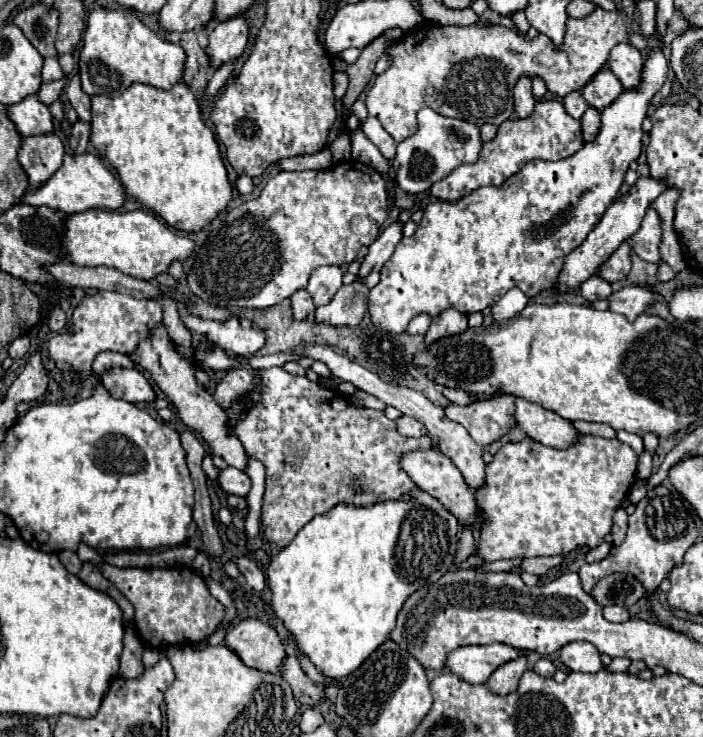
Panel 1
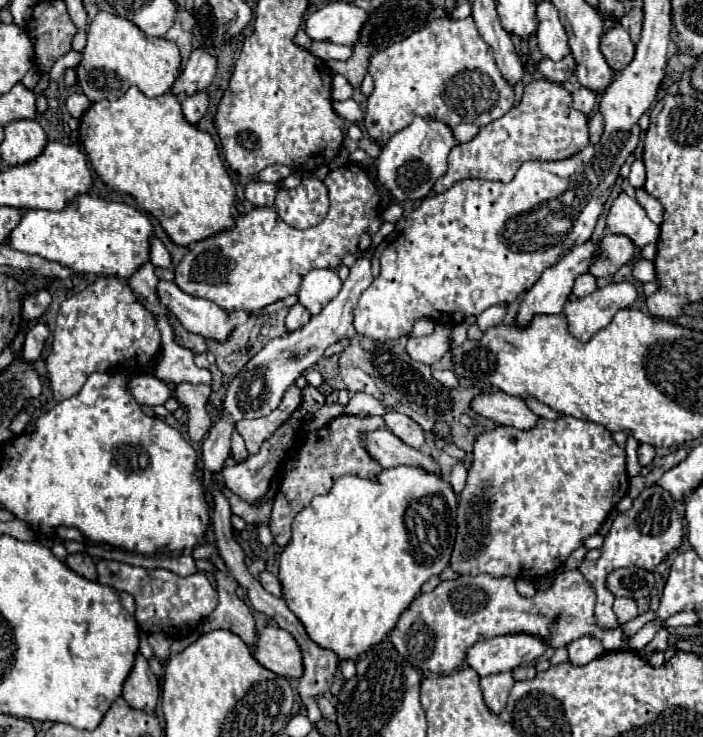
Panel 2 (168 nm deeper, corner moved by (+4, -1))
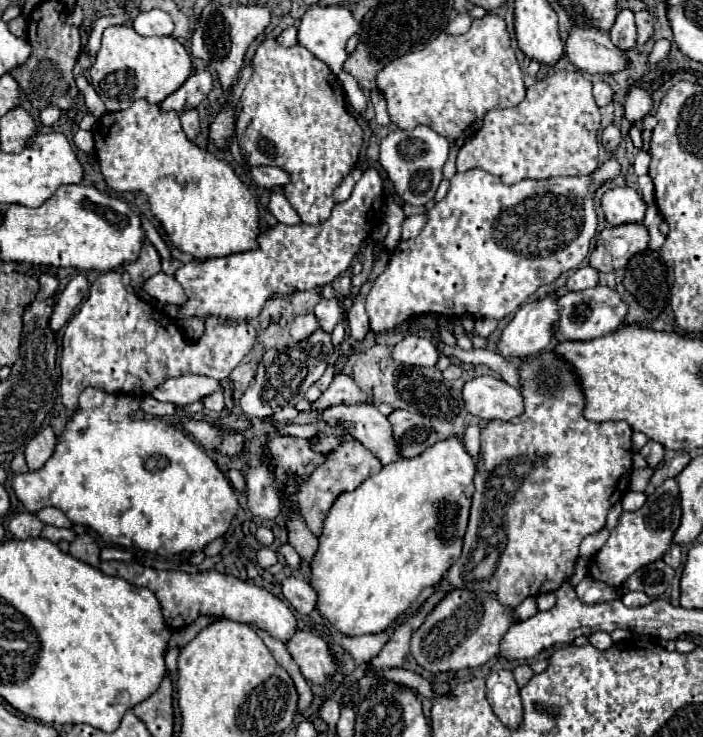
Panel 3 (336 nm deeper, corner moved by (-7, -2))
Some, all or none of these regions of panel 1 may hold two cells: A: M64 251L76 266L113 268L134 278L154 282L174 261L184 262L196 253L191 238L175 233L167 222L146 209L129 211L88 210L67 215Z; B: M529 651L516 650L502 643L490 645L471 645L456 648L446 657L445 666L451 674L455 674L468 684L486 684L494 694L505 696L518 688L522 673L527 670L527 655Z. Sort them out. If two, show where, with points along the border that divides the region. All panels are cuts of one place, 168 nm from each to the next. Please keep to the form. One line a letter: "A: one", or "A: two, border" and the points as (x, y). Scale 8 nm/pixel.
A: one
B: two, border (526, 655), (517, 655), (502, 663), (487, 678), (485, 683)

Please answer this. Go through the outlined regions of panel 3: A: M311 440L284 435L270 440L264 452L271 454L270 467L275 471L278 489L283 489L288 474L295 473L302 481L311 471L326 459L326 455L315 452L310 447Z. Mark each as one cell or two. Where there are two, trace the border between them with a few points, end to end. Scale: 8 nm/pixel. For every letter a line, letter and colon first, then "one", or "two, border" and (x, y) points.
A: one

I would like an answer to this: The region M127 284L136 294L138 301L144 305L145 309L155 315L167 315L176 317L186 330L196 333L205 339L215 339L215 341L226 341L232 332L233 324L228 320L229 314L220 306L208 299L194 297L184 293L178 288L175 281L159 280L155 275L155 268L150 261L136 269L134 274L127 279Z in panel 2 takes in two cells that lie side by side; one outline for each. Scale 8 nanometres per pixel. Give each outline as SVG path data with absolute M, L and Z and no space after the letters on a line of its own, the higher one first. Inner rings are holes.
M148 260L147 264L141 265L139 269L136 269L126 282L128 287L136 294L138 301L144 305L145 309L151 311L153 316L169 316L168 309L161 305L156 297L158 280L158 277L155 275L154 265Z
M158 280L156 297L158 302L168 309L169 316L176 317L177 321L180 321L181 325L190 333L196 333L205 339L223 342L232 332L233 324L228 320L228 312L208 299L184 293L182 289L178 288L175 281Z

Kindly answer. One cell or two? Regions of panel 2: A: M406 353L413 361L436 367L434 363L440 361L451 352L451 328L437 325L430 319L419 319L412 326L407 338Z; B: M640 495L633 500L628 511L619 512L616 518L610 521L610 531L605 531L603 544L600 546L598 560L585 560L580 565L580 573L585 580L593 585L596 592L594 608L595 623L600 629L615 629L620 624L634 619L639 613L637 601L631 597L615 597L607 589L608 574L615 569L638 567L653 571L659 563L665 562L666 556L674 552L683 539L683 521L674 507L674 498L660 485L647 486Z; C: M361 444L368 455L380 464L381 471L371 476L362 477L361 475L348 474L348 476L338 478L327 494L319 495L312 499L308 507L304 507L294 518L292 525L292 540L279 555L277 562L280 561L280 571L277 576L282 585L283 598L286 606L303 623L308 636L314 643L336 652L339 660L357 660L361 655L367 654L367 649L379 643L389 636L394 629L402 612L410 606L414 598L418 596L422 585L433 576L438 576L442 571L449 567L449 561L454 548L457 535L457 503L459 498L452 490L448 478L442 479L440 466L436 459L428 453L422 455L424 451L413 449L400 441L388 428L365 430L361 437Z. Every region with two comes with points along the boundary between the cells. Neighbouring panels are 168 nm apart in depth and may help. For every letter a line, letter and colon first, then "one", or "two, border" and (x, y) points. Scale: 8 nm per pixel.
A: two, border (437, 325), (428, 334), (409, 336)
B: two, border (615, 597), (612, 601), (612, 609), (621, 623)
C: two, border (381, 469), (400, 464), (410, 464), (419, 465), (439, 474)

